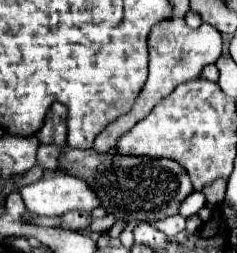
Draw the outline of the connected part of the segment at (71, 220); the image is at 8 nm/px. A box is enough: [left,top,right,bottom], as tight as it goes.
[61,211,91,229]

